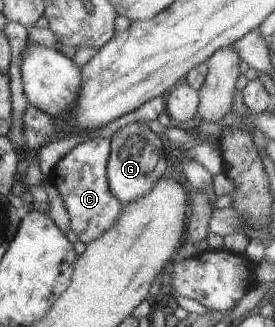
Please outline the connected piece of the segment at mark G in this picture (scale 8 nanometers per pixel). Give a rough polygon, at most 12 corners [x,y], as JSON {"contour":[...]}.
{"contour":[[146,122],[109,138],[107,183],[122,204],[170,173]]}

